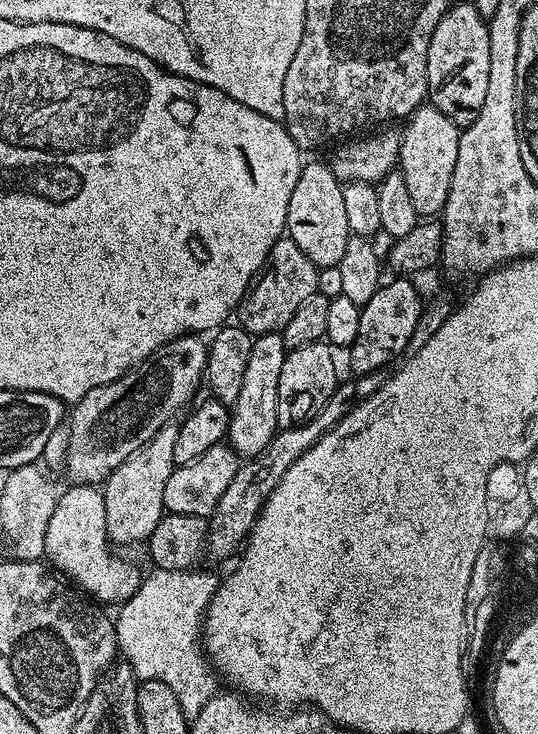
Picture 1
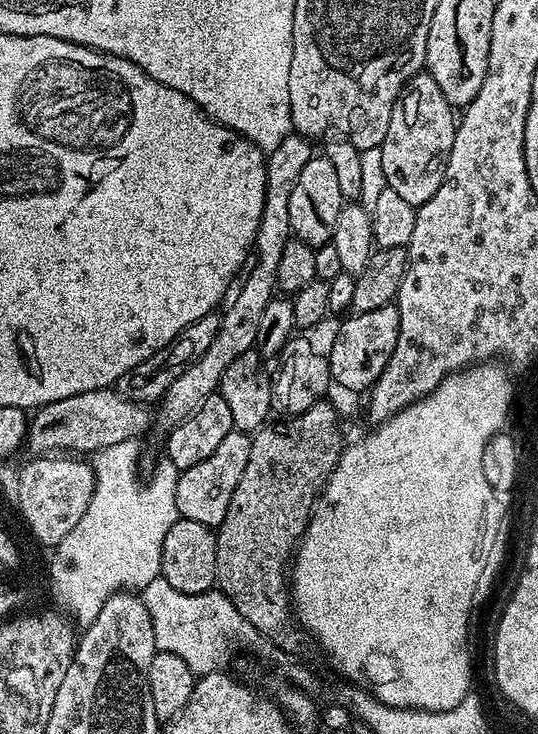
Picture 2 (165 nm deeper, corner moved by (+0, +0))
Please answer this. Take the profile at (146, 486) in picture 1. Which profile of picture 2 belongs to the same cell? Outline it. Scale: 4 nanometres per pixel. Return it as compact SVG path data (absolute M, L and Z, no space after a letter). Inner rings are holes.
M293 134L287 136L273 152L266 156L266 198L262 206L262 218L258 222L258 234L254 241L254 259L243 277L244 285L236 297L233 295L227 301L226 307L220 312L218 334L214 334L214 342L198 362L189 364L188 368L165 390L158 401L160 407L160 424L164 430L176 428L183 420L190 418L206 398L210 398L220 387L222 374L226 374L226 366L238 358L238 354L253 351L258 338L258 325L262 319L262 310L274 298L277 291L276 274L278 261L282 258L282 246L293 239L290 226L290 194L294 191L294 182L302 175L306 162L310 162L314 155L313 141L307 136Z

